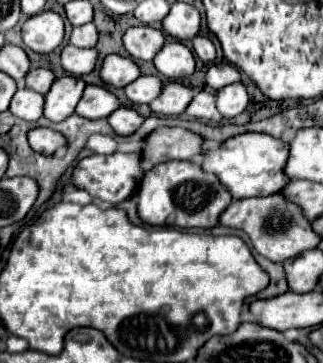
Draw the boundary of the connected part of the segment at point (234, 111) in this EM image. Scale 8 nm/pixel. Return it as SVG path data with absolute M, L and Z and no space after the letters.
M232 83L216 93L216 107L226 119L242 113L246 105L248 105L248 93L242 83Z

